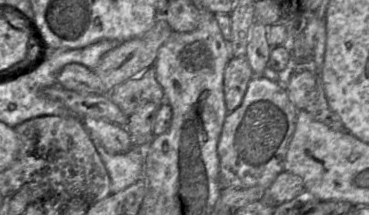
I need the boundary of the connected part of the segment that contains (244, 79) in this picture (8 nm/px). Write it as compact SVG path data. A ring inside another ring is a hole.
M232 56L224 72L224 98L228 113L239 107L254 73L246 56Z

